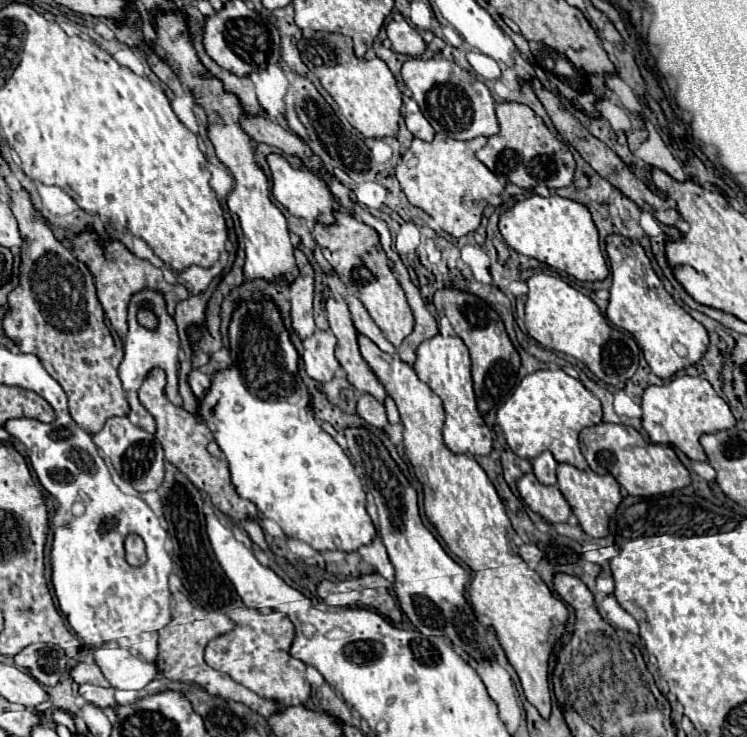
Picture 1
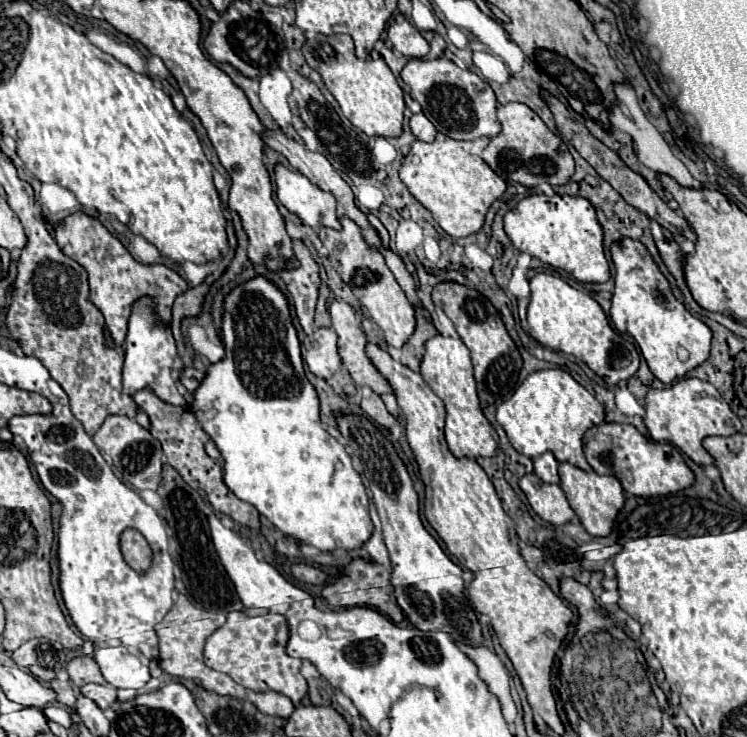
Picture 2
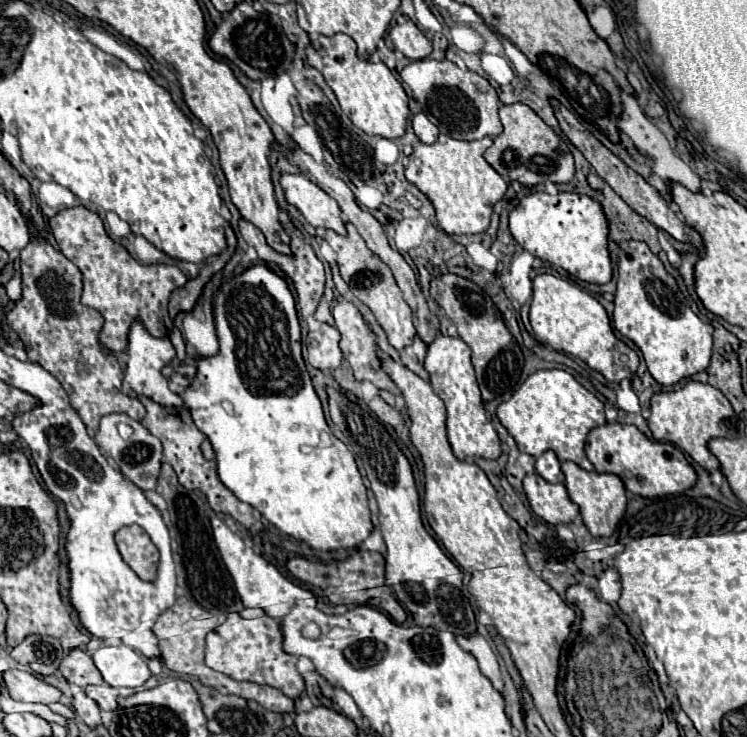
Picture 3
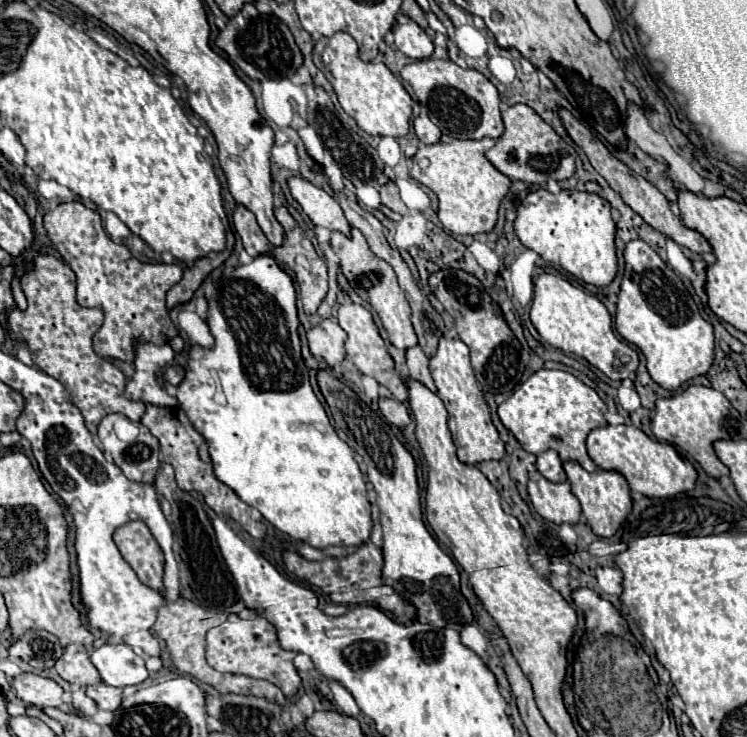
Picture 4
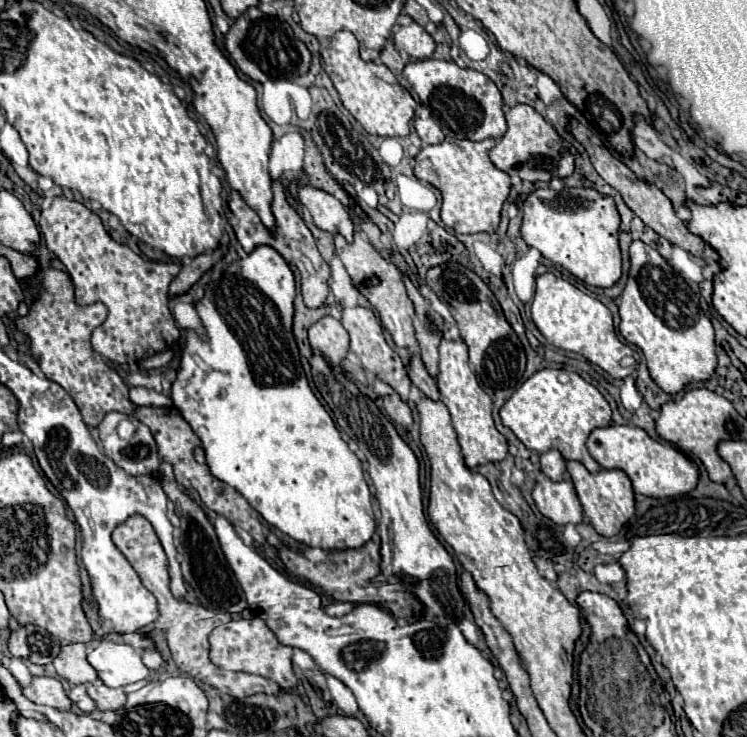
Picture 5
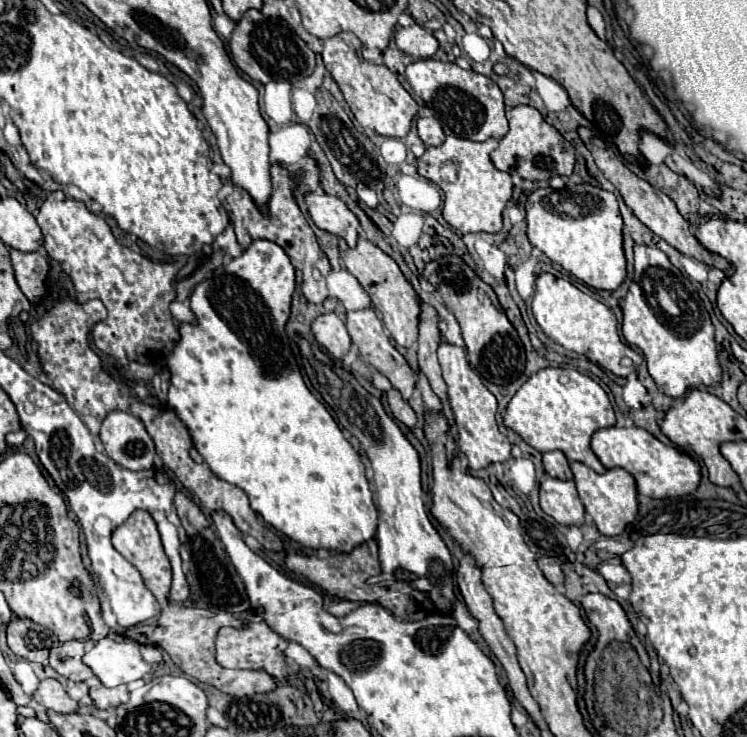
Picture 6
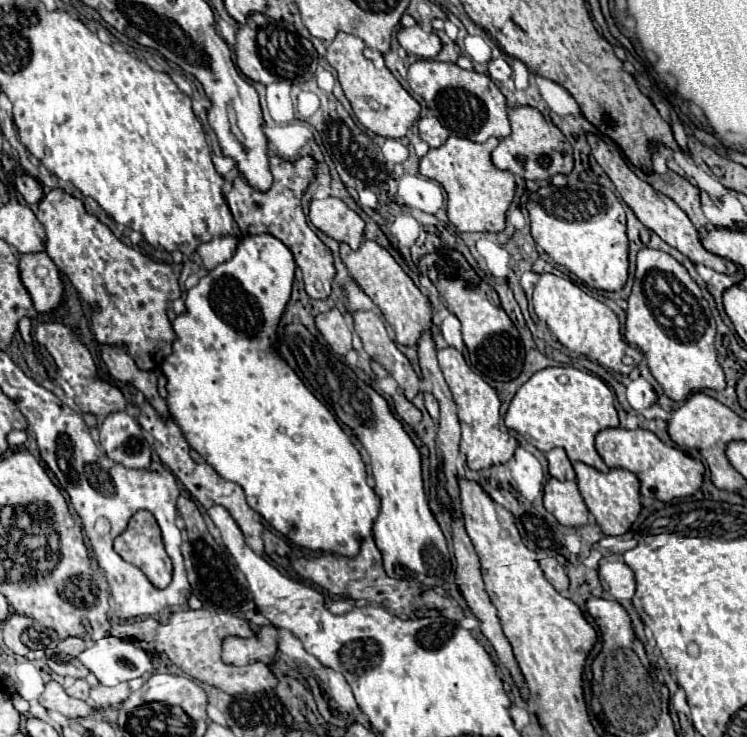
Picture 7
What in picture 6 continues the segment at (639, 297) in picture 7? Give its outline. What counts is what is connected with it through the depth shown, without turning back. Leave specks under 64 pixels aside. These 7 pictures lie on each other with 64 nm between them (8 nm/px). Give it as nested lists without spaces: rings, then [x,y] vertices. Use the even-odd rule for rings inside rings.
[[[636,244],[634,246],[634,278],[628,288],[626,298],[622,300],[622,336],[628,344],[634,344],[642,350],[648,372],[652,380],[658,384],[658,388],[672,396],[680,398],[690,386],[712,386],[720,382],[720,364],[716,356],[716,342],[714,342],[714,326],[710,322],[708,312],[704,310],[704,304],[692,286],[692,282],[676,268],[670,264],[666,254],[662,250],[646,246],[646,244]]]

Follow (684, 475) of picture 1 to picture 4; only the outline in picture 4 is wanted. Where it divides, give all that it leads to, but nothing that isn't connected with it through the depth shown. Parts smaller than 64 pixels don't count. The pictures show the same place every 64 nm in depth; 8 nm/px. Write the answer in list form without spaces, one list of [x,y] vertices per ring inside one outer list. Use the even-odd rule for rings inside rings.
[[[602,426],[594,428],[586,438],[586,448],[592,462],[602,470],[620,472],[630,490],[648,498],[668,498],[680,492],[688,492],[696,484],[696,470],[690,460],[684,460],[674,446],[648,438],[634,426]]]

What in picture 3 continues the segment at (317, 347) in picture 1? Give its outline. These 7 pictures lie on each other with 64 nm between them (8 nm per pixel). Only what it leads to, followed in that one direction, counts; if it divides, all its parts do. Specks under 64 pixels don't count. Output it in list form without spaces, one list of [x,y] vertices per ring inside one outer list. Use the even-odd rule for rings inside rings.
[[[322,324],[316,332],[310,332],[306,338],[308,362],[322,372],[336,370],[342,362],[342,352],[338,342],[340,342],[338,330],[334,330],[334,326]]]

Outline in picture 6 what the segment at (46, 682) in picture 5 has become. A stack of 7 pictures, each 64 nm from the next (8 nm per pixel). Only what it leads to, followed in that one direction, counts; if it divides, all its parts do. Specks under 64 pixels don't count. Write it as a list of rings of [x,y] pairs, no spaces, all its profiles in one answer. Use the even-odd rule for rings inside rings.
[[[46,678],[38,684],[36,692],[34,692],[34,700],[54,712],[60,714],[72,714],[78,712],[78,704],[66,694],[66,690],[62,688],[62,684],[54,678]]]

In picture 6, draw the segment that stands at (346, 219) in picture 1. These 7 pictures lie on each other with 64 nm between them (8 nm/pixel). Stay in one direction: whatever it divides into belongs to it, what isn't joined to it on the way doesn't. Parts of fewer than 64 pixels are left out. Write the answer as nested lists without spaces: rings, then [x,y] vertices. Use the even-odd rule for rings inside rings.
[[[364,236],[358,238],[356,248],[350,248],[344,240],[338,242],[338,248],[340,248],[340,258],[342,258],[346,270],[360,282],[364,292],[370,296],[374,308],[382,312],[382,320],[384,320],[386,328],[390,330],[394,342],[404,348],[414,346],[416,338],[418,338],[420,306],[418,306],[418,298],[416,298],[412,284],[404,278],[398,264],[388,254],[384,254],[378,246],[368,242]]]

